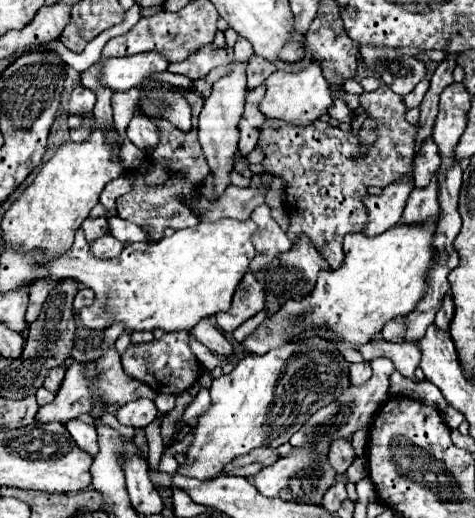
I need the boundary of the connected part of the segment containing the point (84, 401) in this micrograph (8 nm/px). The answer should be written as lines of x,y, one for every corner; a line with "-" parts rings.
110,346
108,350
102,352
100,358
96,358
94,362
94,370
96,376
86,376
86,362
74,362
68,370
66,370
66,378
54,398
54,402
42,406
36,414
36,420
46,424
46,422
68,422
70,418
76,418
84,412
90,412
90,408
94,408
94,404
104,404
104,406
124,406
136,398
156,398
156,392
152,392
150,388
146,388
146,384
136,382
134,378
126,376
120,364
120,354
114,346

